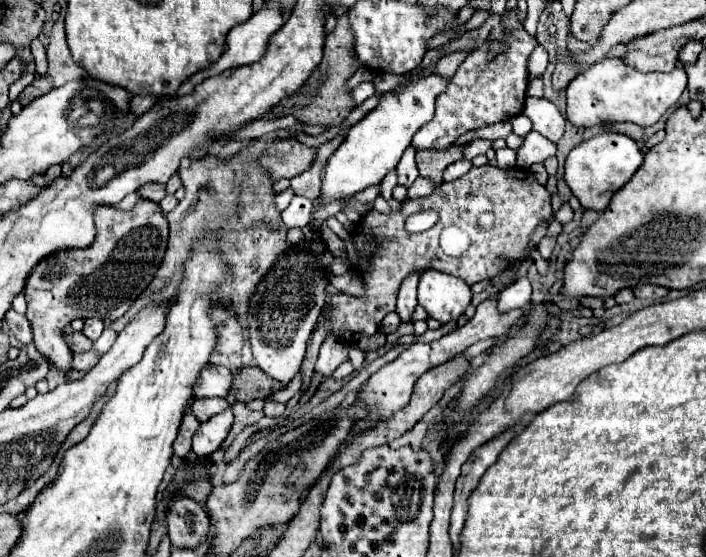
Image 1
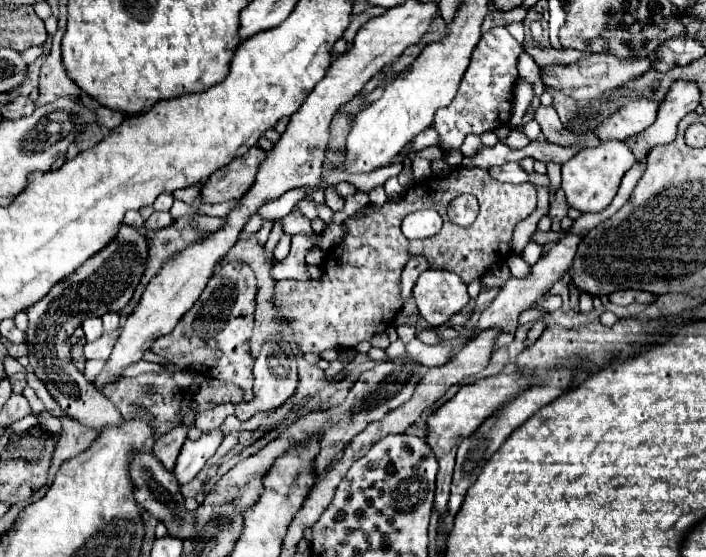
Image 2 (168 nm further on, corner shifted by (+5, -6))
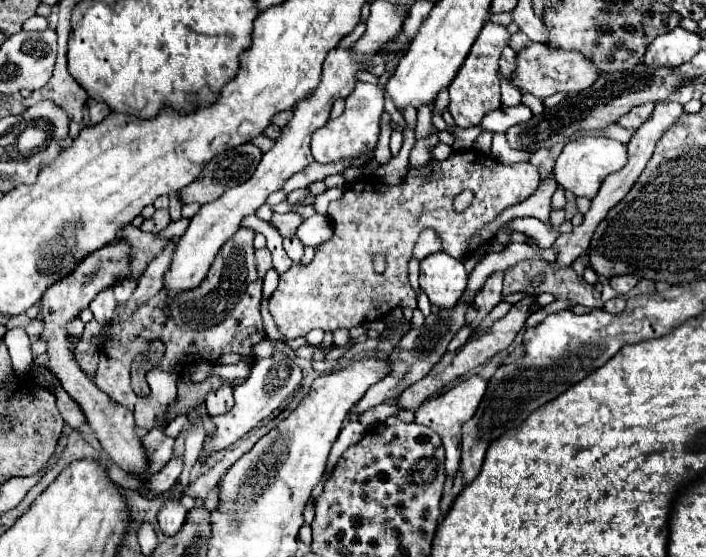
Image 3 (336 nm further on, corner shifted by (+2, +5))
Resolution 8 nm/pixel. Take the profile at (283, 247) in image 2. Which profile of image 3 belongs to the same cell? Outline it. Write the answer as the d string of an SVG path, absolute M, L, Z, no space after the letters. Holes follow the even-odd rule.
M285 237L283 239L283 249L295 263L299 263L299 259L303 257L303 243L297 237Z

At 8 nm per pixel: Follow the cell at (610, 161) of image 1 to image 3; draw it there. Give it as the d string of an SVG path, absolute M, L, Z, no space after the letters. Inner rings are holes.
M585 135L585 137L579 137L579 139L565 145L561 155L557 157L553 177L565 191L571 191L573 195L593 199L597 195L601 183L605 181L605 177L619 171L621 167L625 167L627 159L629 159L627 145L623 145L621 141L609 139L609 137L589 137L589 135Z

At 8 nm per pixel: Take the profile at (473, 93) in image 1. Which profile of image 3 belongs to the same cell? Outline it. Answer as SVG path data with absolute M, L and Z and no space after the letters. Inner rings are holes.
M489 21L481 29L465 63L461 65L461 71L457 73L457 79L453 79L453 83L449 85L449 97L451 97L449 113L453 115L453 119L459 127L467 129L467 127L479 125L487 113L501 107L499 59L501 59L501 51L509 45L509 41L511 41L511 33L505 25L497 25L497 23Z

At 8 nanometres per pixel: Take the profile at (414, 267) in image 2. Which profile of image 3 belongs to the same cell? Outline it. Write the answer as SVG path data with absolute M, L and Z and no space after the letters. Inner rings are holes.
M425 229L425 231L419 235L417 243L415 243L413 257L415 257L417 261L423 261L425 257L429 257L429 255L433 255L433 253L437 253L437 251L441 251L441 241L437 239L437 233L435 233L433 229Z

